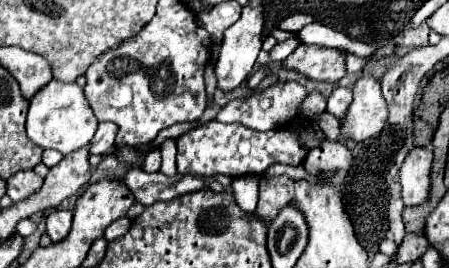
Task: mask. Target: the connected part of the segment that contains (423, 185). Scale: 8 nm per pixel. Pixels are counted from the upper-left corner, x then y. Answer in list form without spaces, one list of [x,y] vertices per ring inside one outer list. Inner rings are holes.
[[[415,147],[403,161],[401,167],[401,199],[405,205],[421,205],[429,199],[431,191],[431,163],[433,163],[433,153],[427,147]]]

